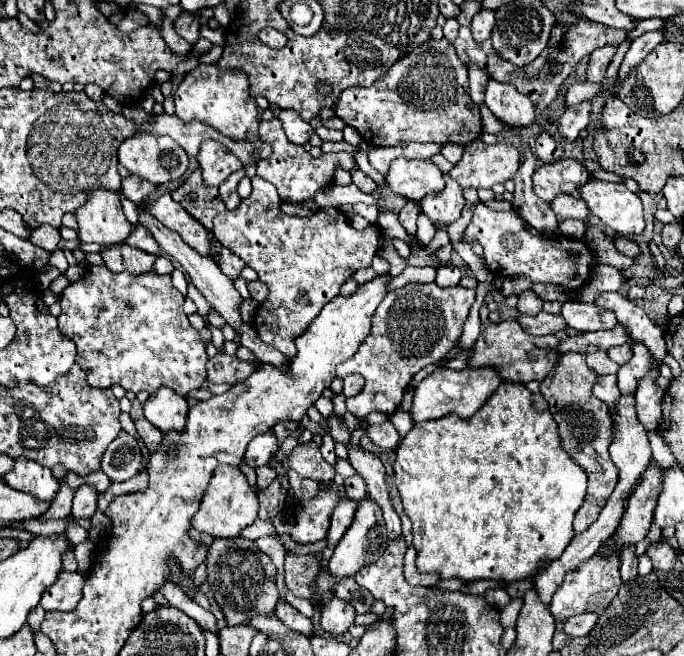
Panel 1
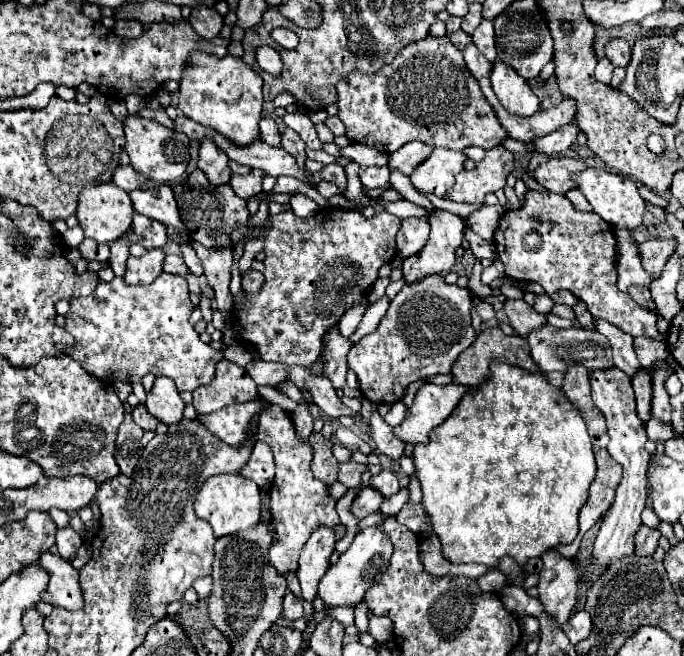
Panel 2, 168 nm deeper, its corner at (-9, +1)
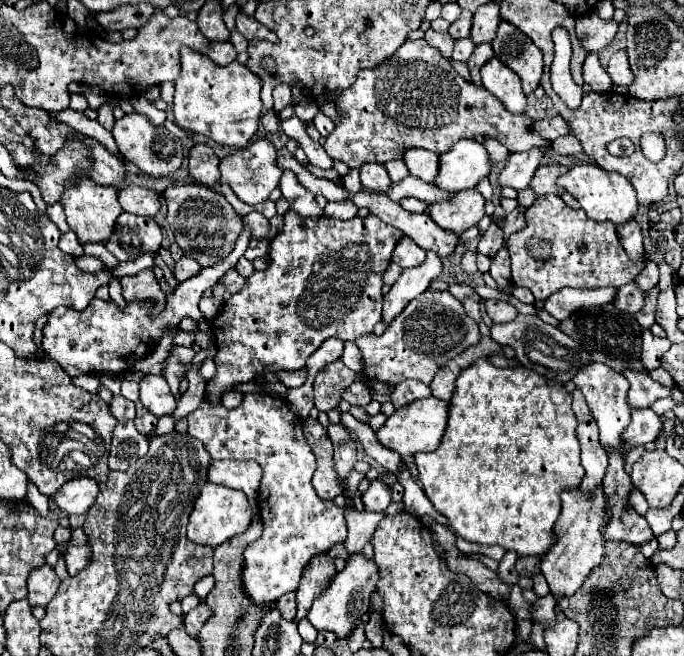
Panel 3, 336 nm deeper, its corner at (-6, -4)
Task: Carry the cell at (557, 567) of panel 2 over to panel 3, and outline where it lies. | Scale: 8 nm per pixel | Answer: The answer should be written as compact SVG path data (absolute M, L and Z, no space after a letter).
M565 489L561 493L563 501L563 511L555 523L555 533L557 533L557 543L543 555L541 559L541 571L549 583L551 593L561 599L561 597L571 597L581 583L587 579L593 567L597 567L603 561L605 555L605 521L607 517L607 507L605 507L605 493L601 489L593 489L593 497L587 499L581 489Z

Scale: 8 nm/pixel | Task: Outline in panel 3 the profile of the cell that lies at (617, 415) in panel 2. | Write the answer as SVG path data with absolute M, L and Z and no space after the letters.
M589 363L589 365L579 369L579 373L573 377L573 383L585 395L589 411L599 425L601 445L611 445L617 451L621 451L621 445L623 445L621 443L621 433L629 425L629 417L631 417L631 409L627 405L629 381L621 373L615 373L611 367L607 367L603 363Z

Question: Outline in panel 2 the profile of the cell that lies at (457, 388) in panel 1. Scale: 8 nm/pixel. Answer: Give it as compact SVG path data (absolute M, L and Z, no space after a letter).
M424 384L414 398L404 422L394 428L394 434L410 444L426 444L428 432L442 424L458 406L464 394L472 392L466 384Z

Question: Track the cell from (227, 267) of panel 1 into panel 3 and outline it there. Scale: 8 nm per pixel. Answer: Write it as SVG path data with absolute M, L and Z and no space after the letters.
M181 257L179 261L175 261L173 277L175 277L177 283L181 283L181 281L185 281L185 279L197 275L199 271L201 271L201 267L199 267L197 261L193 261L193 259L189 259L189 257Z

